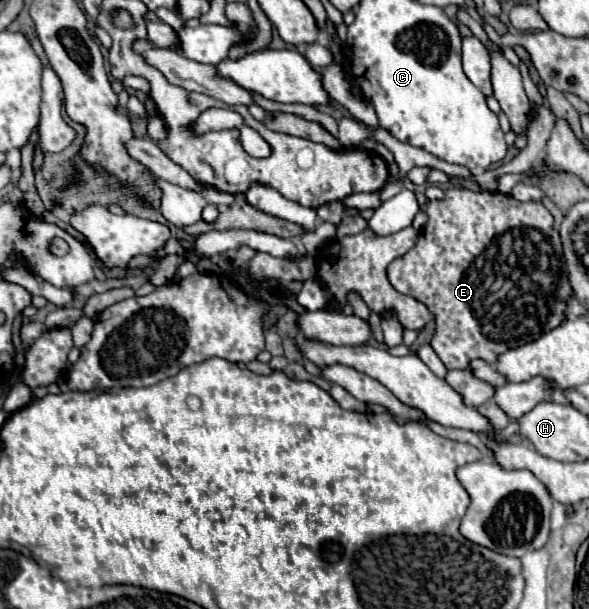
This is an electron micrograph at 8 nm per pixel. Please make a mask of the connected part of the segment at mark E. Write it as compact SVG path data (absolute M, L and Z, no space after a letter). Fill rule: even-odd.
M450 187L450 189L446 189L442 201L428 201L426 213L428 213L428 223L420 231L416 247L412 247L406 255L402 255L402 257L398 257L390 263L388 279L390 279L390 283L396 291L416 297L418 301L428 305L428 309L436 315L436 333L434 333L434 339L432 339L432 349L442 359L446 369L466 369L468 363L472 359L478 359L478 357L488 361L488 363L494 363L496 357L500 353L504 353L506 349L530 343L530 341L538 339L544 329L552 331L554 327L558 327L564 321L566 299L572 297L572 287L568 283L568 273L566 273L566 261L564 261L564 253L562 253L560 235L554 229L554 219L550 215L550 211L542 203L532 203L532 201L522 203L522 201L516 201L512 195L504 195L504 193L488 193L488 191L470 191L470 189L464 189L464 187L460 187L460 189Z

